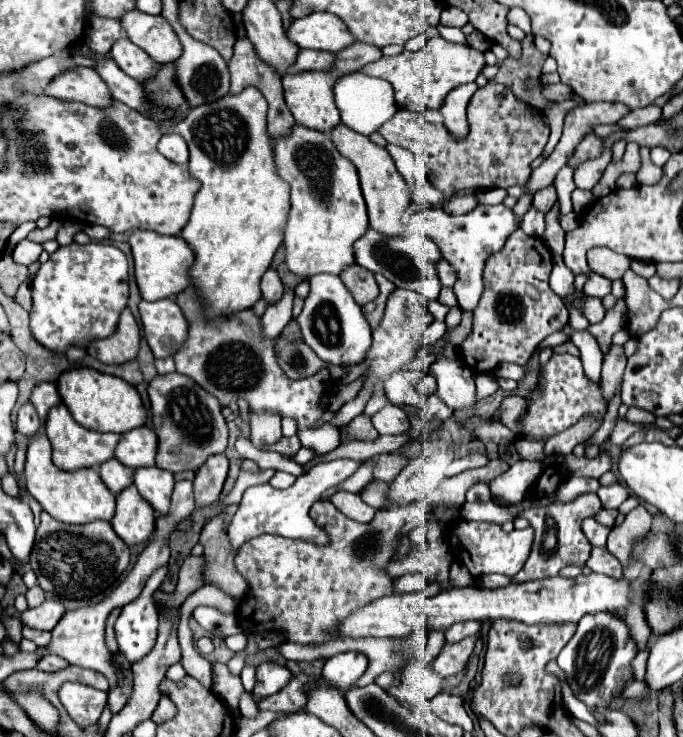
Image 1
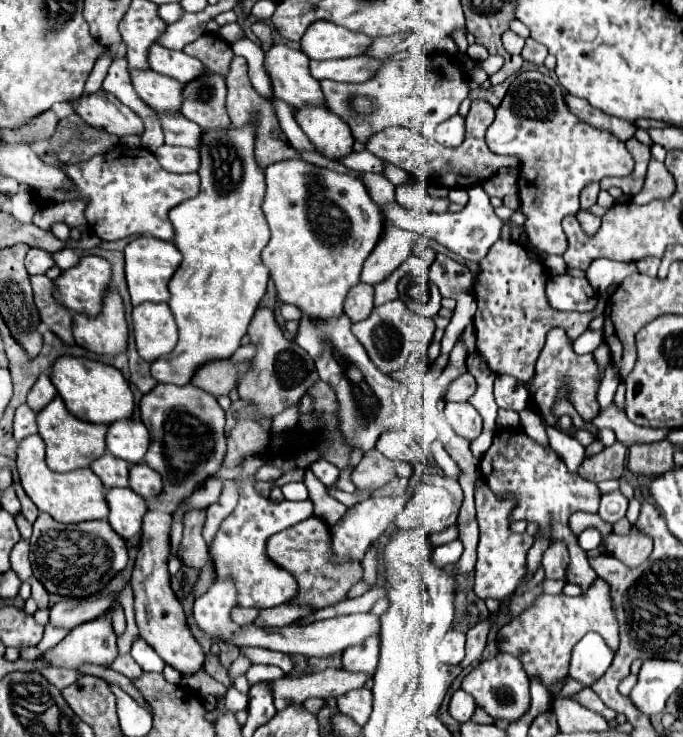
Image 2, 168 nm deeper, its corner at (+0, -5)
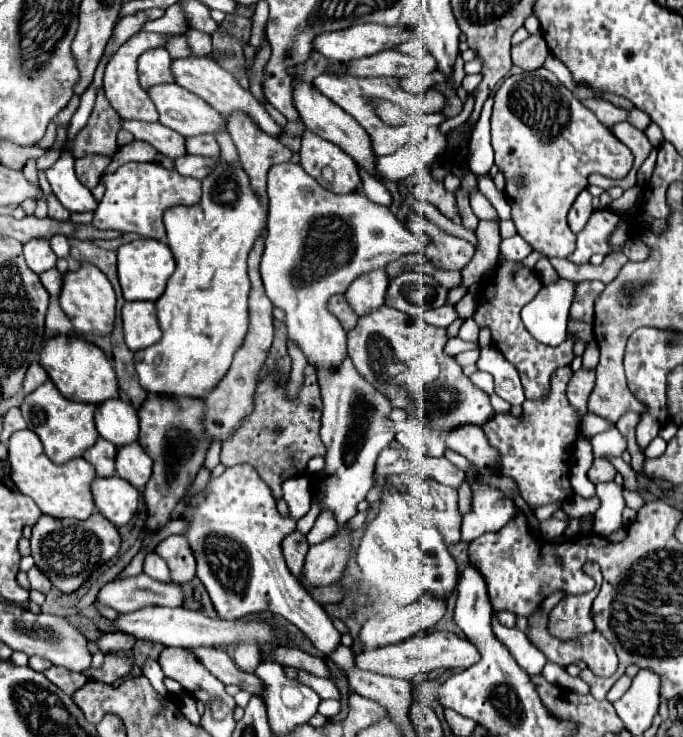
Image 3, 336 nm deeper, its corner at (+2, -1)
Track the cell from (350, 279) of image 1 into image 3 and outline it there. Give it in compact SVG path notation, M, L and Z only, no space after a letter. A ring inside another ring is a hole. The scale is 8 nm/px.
M344 293L334 295L334 297L330 299L330 311L340 319L342 327L344 327L346 331L354 329L354 325L356 325L356 321L358 321L358 315L356 315L356 313L354 313L354 309L350 307L350 303L346 301Z

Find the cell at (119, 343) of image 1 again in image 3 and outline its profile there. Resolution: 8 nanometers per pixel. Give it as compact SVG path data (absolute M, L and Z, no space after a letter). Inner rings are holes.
M80 265L76 271L68 271L60 291L60 307L68 315L74 331L78 335L110 335L116 321L116 295L108 277L94 265Z

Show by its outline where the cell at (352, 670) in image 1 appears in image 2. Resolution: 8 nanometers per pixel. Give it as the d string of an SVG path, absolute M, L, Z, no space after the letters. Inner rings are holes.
M372 635L372 639L366 639L356 647L348 647L342 655L342 661L346 671L372 673L378 667L378 657L380 657L380 635Z

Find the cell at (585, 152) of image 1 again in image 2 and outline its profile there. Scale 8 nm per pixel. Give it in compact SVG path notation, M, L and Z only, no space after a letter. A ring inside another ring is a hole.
M526 71L520 73L496 109L496 119L486 131L486 143L492 153L512 155L520 163L520 191L530 191L532 199L520 199L526 217L524 231L528 241L554 255L564 255L568 239L562 231L562 217L578 213L580 191L602 177L626 177L634 169L634 159L626 145L610 131L600 131L576 115L564 103L564 89L552 77Z

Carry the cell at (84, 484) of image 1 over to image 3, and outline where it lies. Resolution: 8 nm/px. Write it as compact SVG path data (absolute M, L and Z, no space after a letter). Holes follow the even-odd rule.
M30 429L16 431L10 437L8 453L10 453L8 461L12 465L12 481L24 495L34 499L34 503L40 507L42 513L58 519L64 519L64 517L88 519L96 511L92 489L90 489L90 483L96 479L96 473L86 459L72 459L70 463L54 465L44 455L38 435L32 433Z

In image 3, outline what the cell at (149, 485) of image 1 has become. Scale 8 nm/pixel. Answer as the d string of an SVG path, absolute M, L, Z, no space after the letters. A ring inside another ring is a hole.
M132 443L118 449L116 471L118 477L132 483L136 489L142 489L152 475L152 459L144 453L144 449L138 443Z

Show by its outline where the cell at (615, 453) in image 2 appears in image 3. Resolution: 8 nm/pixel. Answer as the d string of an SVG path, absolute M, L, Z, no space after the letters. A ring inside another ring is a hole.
M594 459L592 467L588 469L588 479L590 479L592 483L612 481L616 473L618 473L618 471L614 469L614 465L612 465L610 461L606 461L606 459Z

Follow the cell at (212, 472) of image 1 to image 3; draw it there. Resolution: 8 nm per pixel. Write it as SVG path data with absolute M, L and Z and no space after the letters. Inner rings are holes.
M184 535L166 537L162 543L158 543L156 553L166 559L174 583L186 583L196 575L196 559Z

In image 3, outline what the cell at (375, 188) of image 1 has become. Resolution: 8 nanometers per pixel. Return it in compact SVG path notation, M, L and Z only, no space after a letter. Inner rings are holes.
M378 267L354 279L346 291L346 299L354 307L356 315L362 317L366 315L366 311L372 311L374 307L380 307L384 303L386 289L388 289L388 275L384 267Z

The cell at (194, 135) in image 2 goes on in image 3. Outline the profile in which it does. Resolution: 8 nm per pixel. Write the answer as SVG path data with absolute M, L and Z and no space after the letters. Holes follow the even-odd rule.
M196 135L196 137L186 137L186 151L192 155L202 155L202 157L214 157L220 155L218 143L212 135Z

